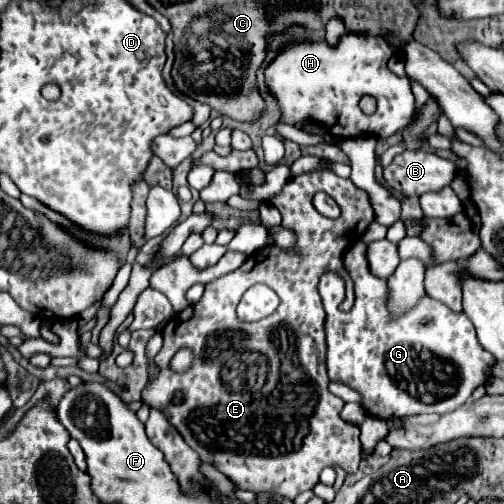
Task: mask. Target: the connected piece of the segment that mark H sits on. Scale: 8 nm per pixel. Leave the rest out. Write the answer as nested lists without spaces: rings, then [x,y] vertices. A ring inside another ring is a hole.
[[[347,31],[341,35],[339,43],[331,47],[325,39],[321,41],[291,41],[279,49],[277,57],[265,67],[265,83],[271,97],[277,101],[281,111],[281,123],[295,125],[299,121],[315,121],[321,123],[329,135],[333,137],[391,137],[401,131],[413,117],[415,97],[409,87],[409,79],[401,79],[387,69],[387,61],[393,55],[389,43],[381,37],[367,37],[363,33]],[[363,95],[371,95],[377,101],[377,111],[373,115],[363,115],[359,109],[359,101]]]

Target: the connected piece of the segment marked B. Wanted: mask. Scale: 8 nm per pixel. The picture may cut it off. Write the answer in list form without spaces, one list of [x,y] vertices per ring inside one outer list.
[[[403,151],[385,167],[383,179],[393,191],[399,191],[401,187],[407,197],[419,197],[421,193],[441,191],[451,185],[455,173],[455,163],[435,153]]]

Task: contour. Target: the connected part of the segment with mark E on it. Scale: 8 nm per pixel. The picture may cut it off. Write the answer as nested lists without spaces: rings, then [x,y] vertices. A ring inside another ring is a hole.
[[[331,169],[309,171],[293,177],[281,189],[281,193],[269,199],[269,203],[277,207],[283,215],[283,225],[295,233],[295,245],[289,249],[283,249],[275,243],[265,245],[263,249],[253,253],[239,269],[207,283],[203,297],[197,303],[189,305],[189,311],[185,307],[183,311],[175,313],[175,317],[171,317],[171,321],[161,331],[165,341],[163,349],[155,357],[155,363],[161,367],[161,371],[157,379],[145,387],[143,399],[149,403],[149,407],[157,407],[165,413],[173,427],[177,427],[177,431],[183,435],[185,443],[189,443],[191,449],[199,453],[201,461],[213,463],[239,489],[253,493],[277,493],[281,497],[295,499],[299,493],[315,487],[315,483],[319,481],[319,473],[325,467],[341,467],[347,475],[353,475],[359,467],[359,427],[349,423],[345,425],[345,421],[339,417],[345,401],[331,395],[327,389],[329,377],[325,369],[323,331],[325,311],[317,293],[317,285],[319,277],[325,271],[339,273],[347,281],[347,297],[341,303],[341,309],[349,311],[353,307],[353,281],[343,265],[343,253],[353,241],[363,237],[369,223],[375,219],[375,213],[369,193],[355,187],[351,179],[335,175]],[[317,191],[325,191],[339,201],[339,219],[327,219],[323,215],[317,215],[313,207],[313,195]],[[255,283],[265,283],[267,287],[271,287],[279,295],[281,303],[277,311],[269,317],[253,323],[237,321],[235,307],[239,303],[239,297]],[[181,347],[189,347],[195,353],[195,361],[189,371],[175,373],[169,369],[169,361]]]

